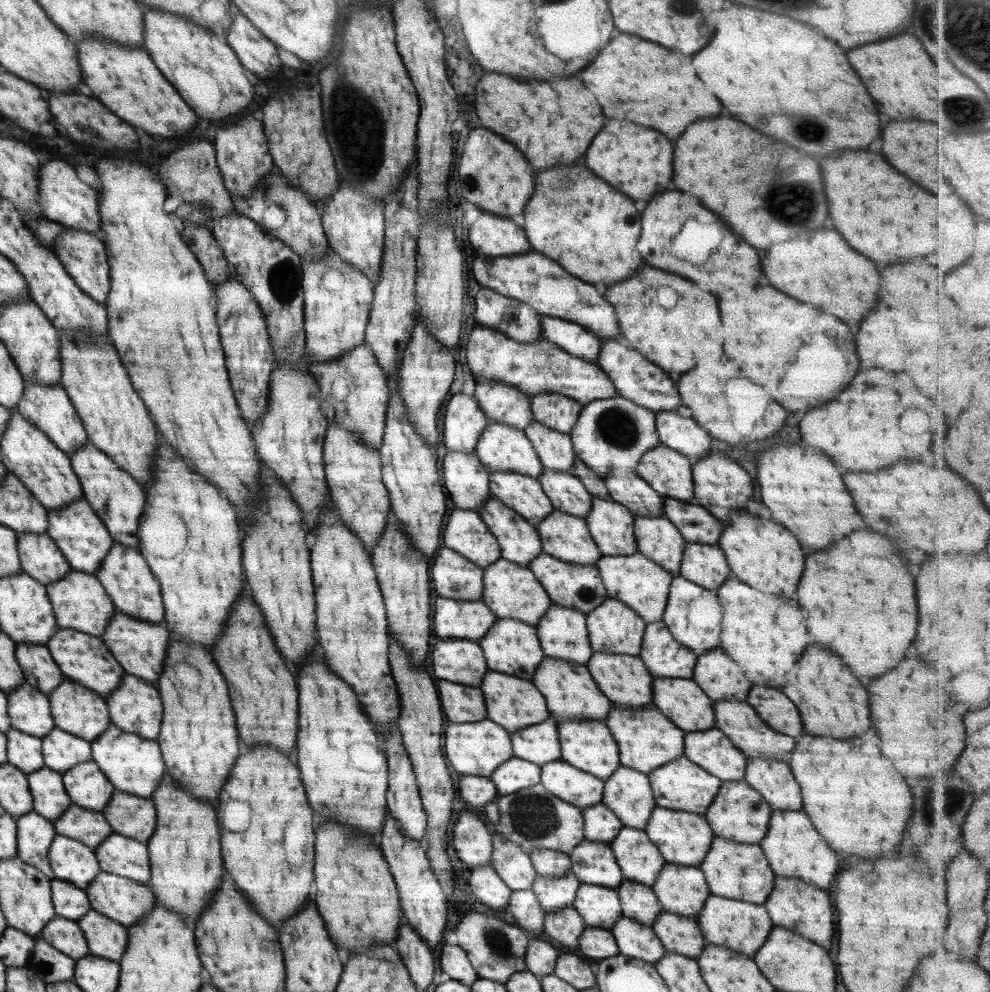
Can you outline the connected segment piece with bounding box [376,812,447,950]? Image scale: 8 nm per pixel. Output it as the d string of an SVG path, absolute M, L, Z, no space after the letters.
M386 812L385 820L382 822L381 831L378 837L378 850L381 851L384 861L386 862L389 874L393 877L398 892L398 901L404 921L422 938L422 941L427 945L427 948L433 950L439 940L444 936L443 928L445 928L445 921L447 918L447 912L445 912L445 896L439 886L437 880L435 880L434 874L431 872L429 866L429 859L426 855L426 850L419 845L419 841L405 838L400 833L397 821L393 820L393 817Z

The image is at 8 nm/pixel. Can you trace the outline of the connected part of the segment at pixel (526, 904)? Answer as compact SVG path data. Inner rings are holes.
M531 889L512 891L508 900L509 912L515 925L522 930L543 930L544 912Z

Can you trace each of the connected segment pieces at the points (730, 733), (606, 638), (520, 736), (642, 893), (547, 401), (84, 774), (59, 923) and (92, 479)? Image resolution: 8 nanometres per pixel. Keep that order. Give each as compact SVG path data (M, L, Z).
M717 700L713 701L713 704L714 728L720 730L729 739L729 742L746 756L747 760L764 758L765 760L789 761L795 740L769 728L746 701L725 702L725 700Z
M607 598L586 616L592 652L617 652L637 656L645 621L619 600Z
M544 720L510 734L513 757L541 766L560 760L558 730L553 720Z
M622 880L616 888L623 917L651 927L661 913L661 903L656 899L651 887Z
M542 392L529 397L534 420L555 432L568 435L577 422L582 405L566 396Z
M91 760L73 765L61 778L71 804L87 810L101 812L114 791L113 785Z
M55 916L45 925L45 932L41 930L37 937L74 961L88 955L81 929L71 920Z
M90 441L80 446L76 452L70 454L70 465L78 478L83 499L92 508L92 511L105 525L111 541L125 545L126 548L138 550L137 524L140 523L145 494L139 485L126 472L113 464L104 452L95 448Z

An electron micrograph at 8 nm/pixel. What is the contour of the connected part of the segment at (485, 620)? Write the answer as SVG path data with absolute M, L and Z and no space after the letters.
M437 597L433 604L433 634L440 640L467 638L477 642L496 621L480 601L452 600Z

